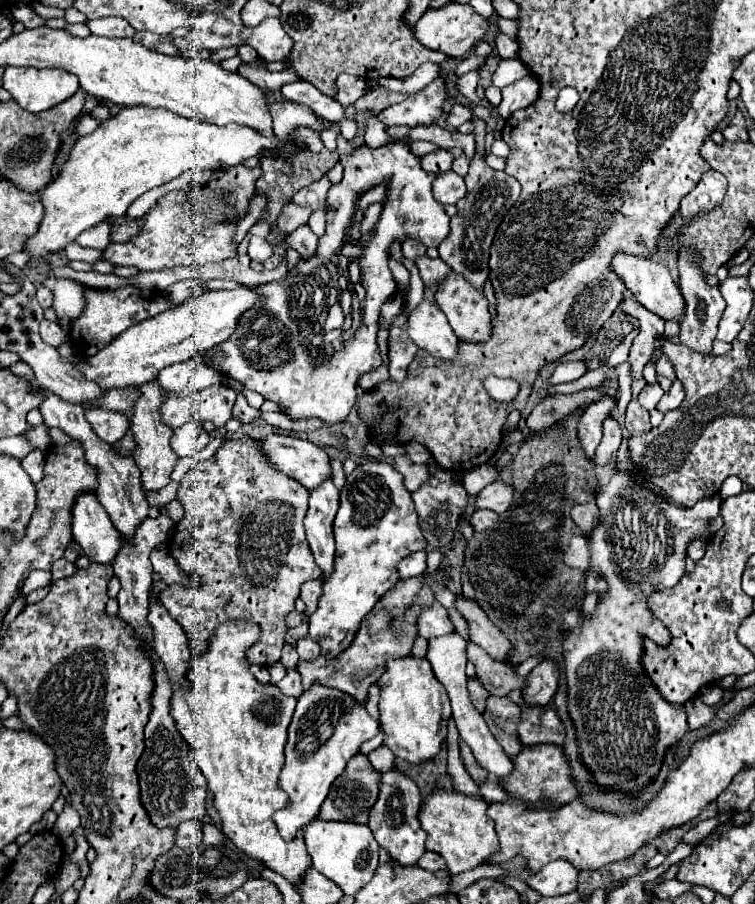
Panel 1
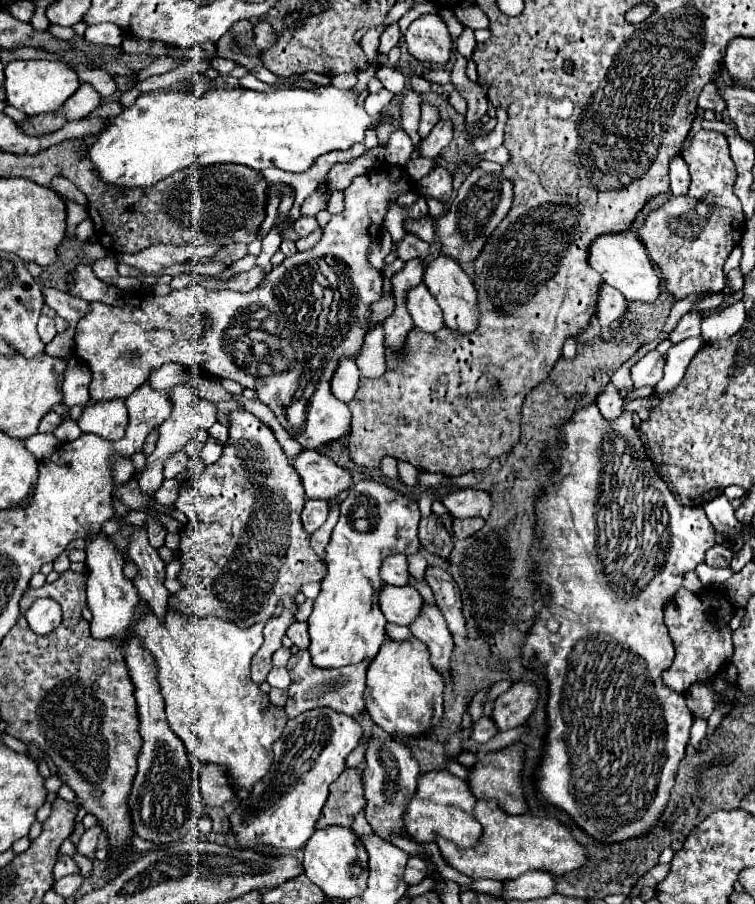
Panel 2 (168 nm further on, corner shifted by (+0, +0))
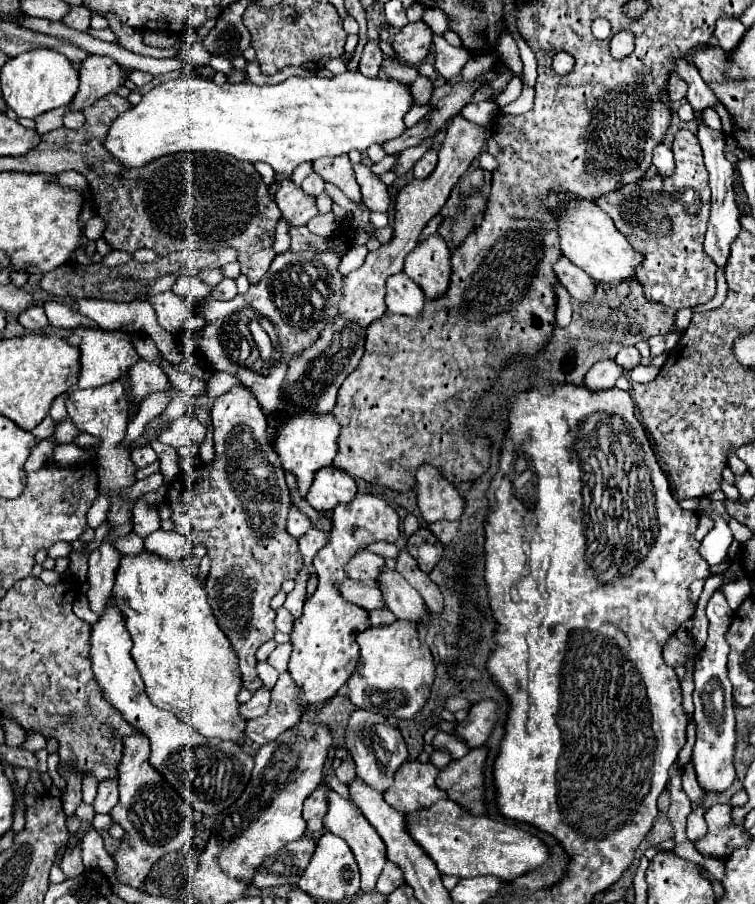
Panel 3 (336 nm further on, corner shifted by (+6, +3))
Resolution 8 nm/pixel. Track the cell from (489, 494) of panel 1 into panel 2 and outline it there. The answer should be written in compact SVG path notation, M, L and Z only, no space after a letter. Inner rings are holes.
M476 488L452 490L450 494L442 496L442 502L454 518L472 518L472 516L488 518L492 512L492 496L486 490Z

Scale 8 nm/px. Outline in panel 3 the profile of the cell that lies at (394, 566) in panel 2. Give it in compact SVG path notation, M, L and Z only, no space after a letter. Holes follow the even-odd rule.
M358 551L348 561L348 567L344 567L344 571L350 579L366 581L366 579L376 579L380 567L384 567L384 559L380 555L370 553L370 551Z

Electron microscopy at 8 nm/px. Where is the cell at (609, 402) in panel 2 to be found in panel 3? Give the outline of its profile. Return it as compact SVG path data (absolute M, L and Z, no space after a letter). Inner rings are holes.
M602 359L602 361L598 361L588 371L588 375L584 377L584 385L590 387L592 391L596 391L596 389L608 389L608 387L614 387L616 379L622 373L624 373L624 369L620 365L616 365L612 359Z

